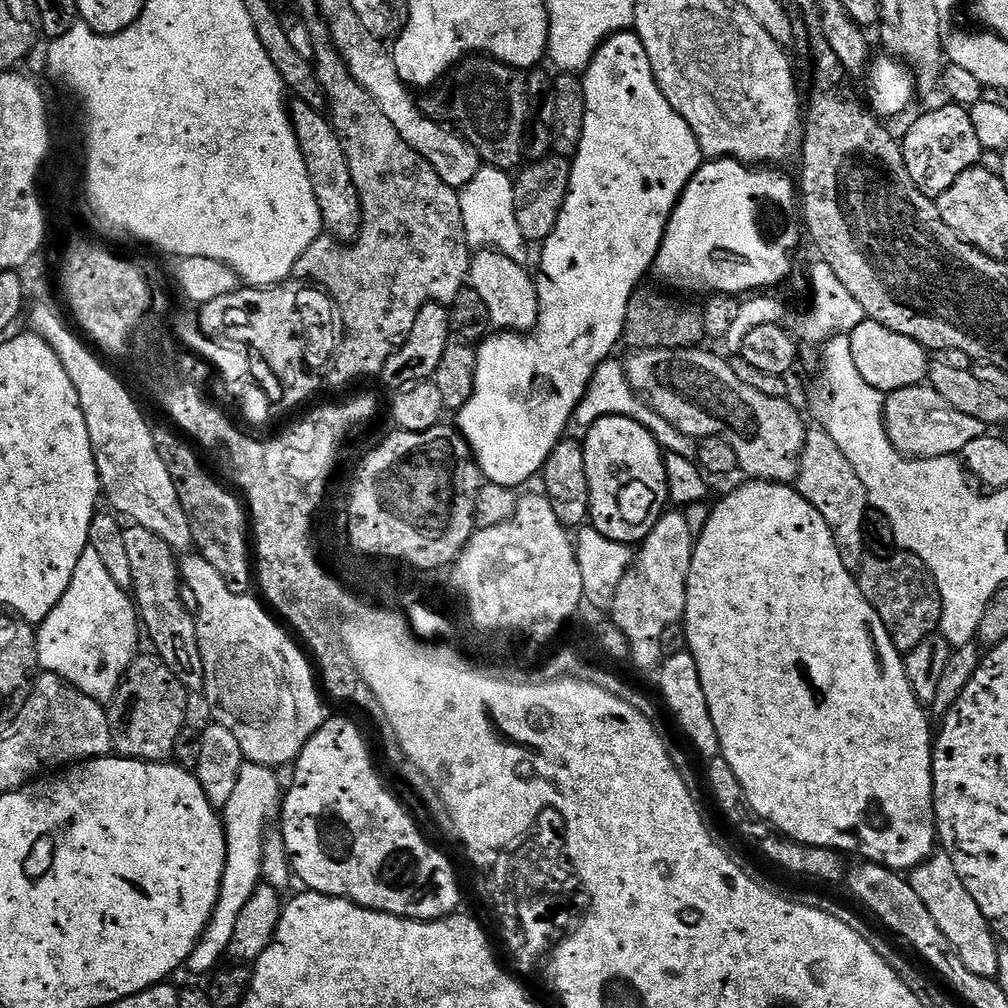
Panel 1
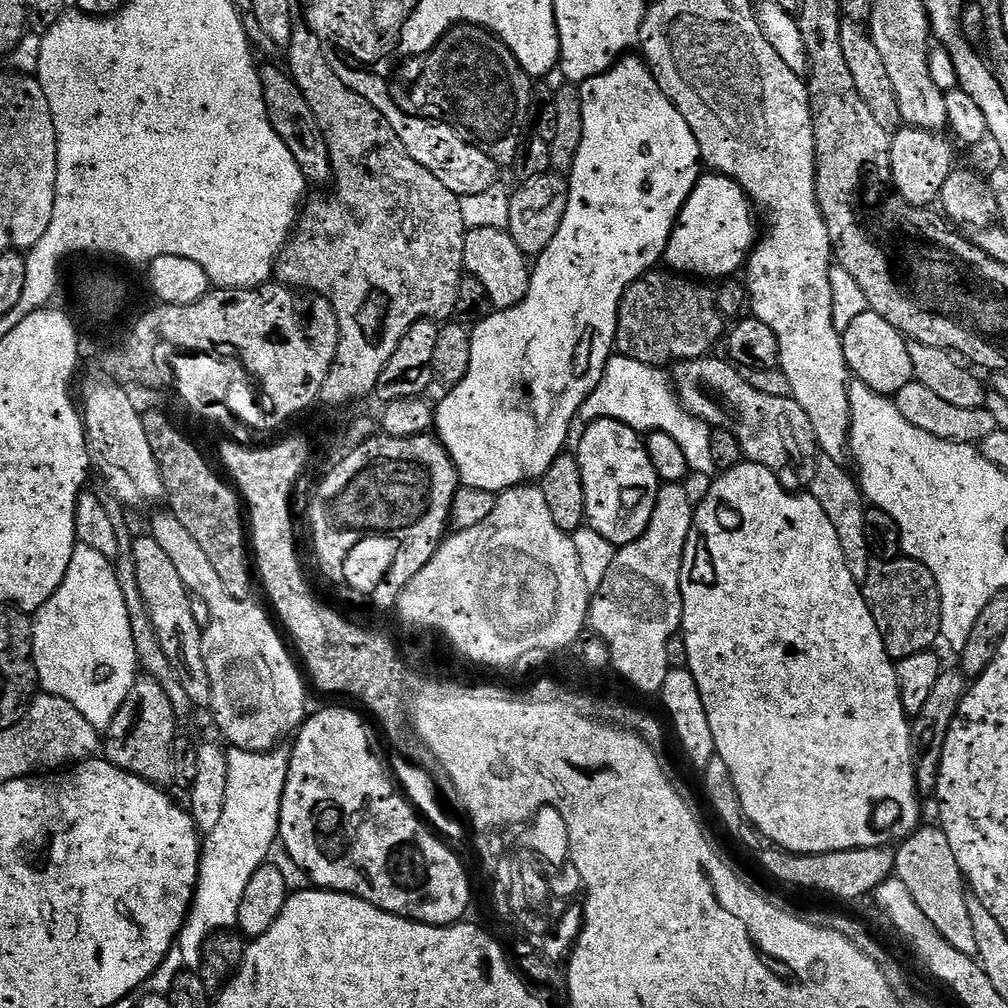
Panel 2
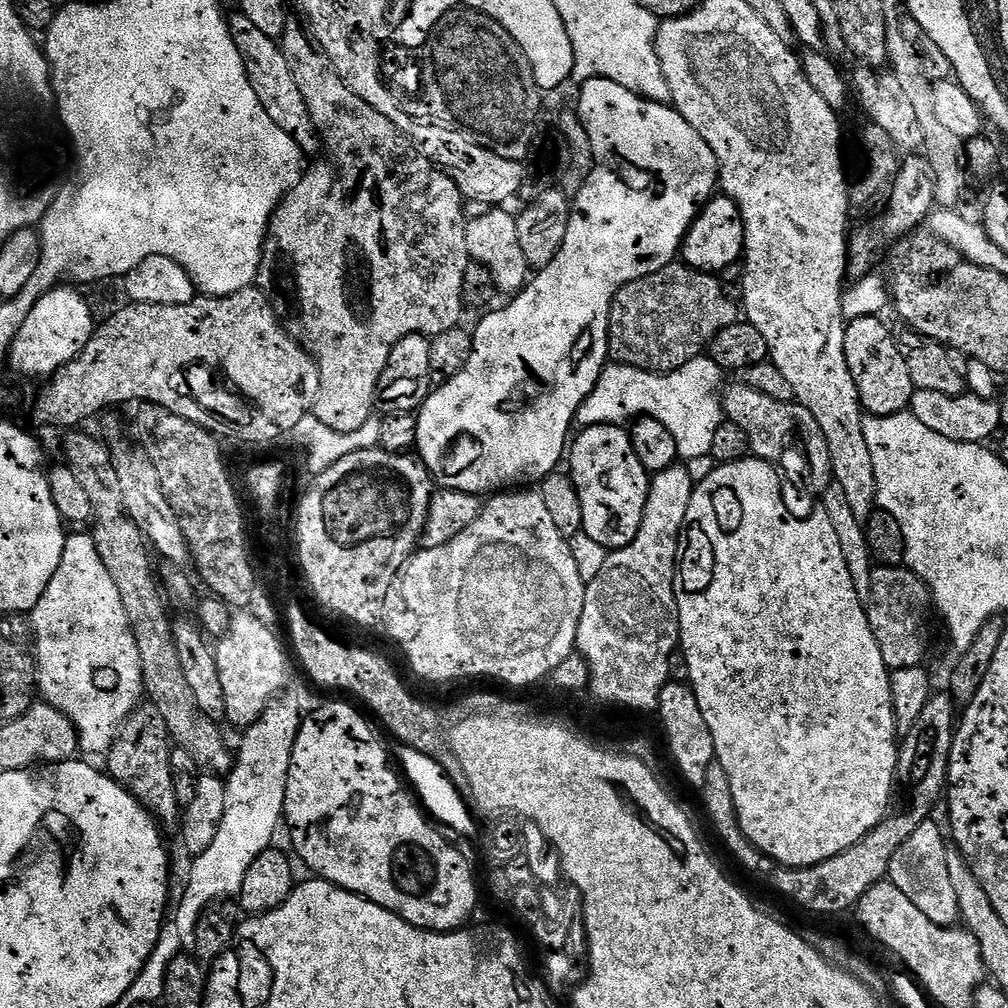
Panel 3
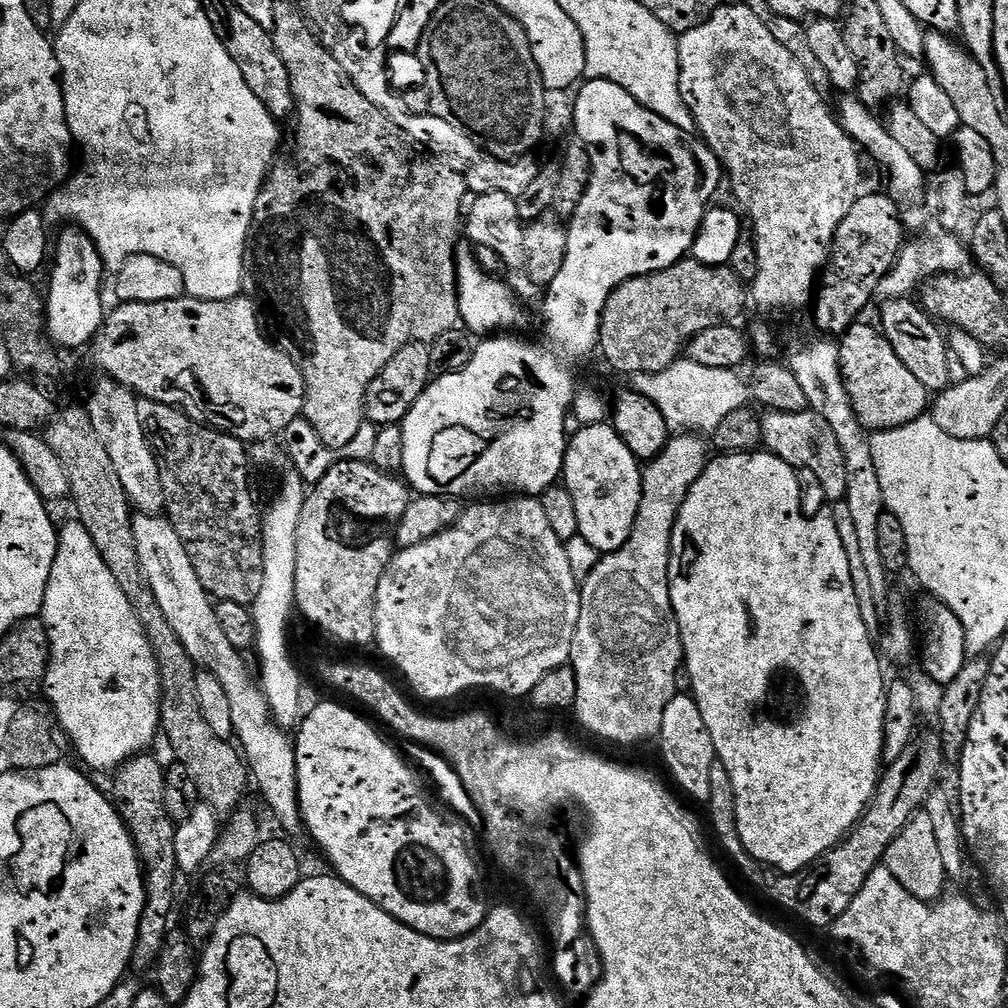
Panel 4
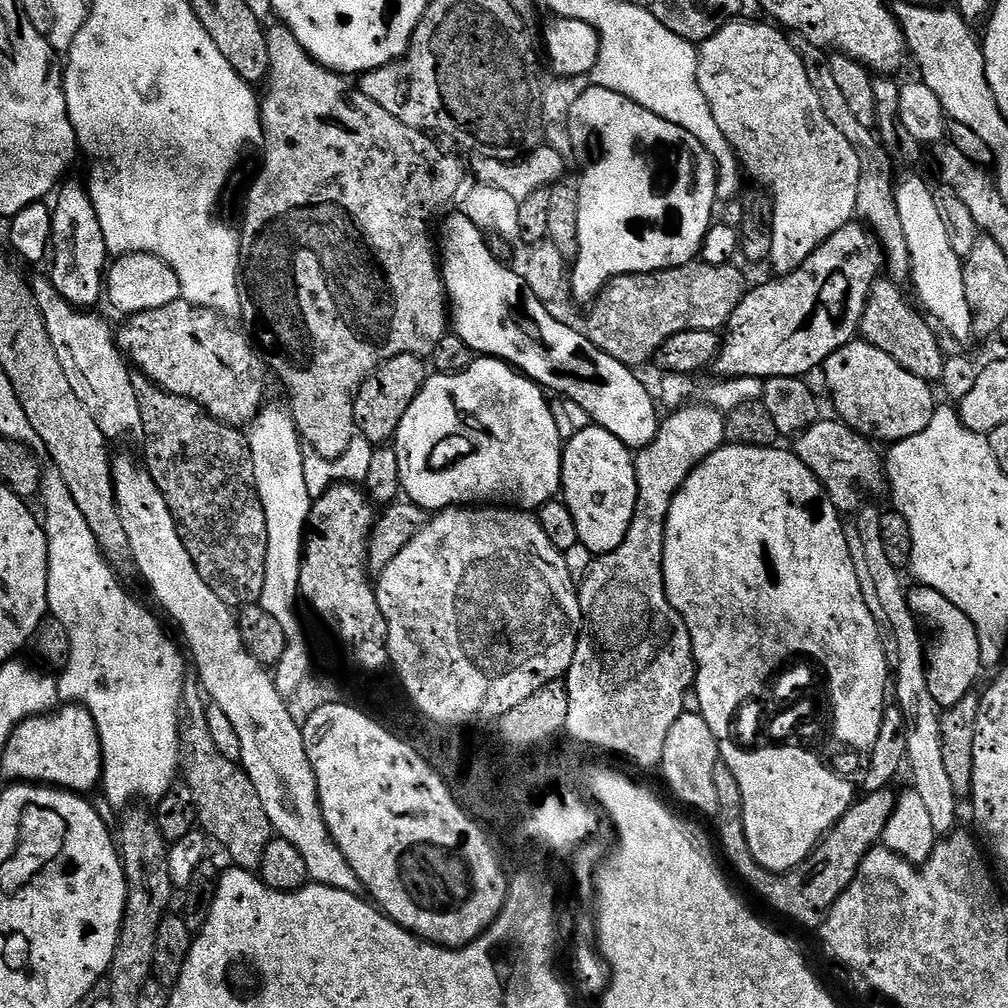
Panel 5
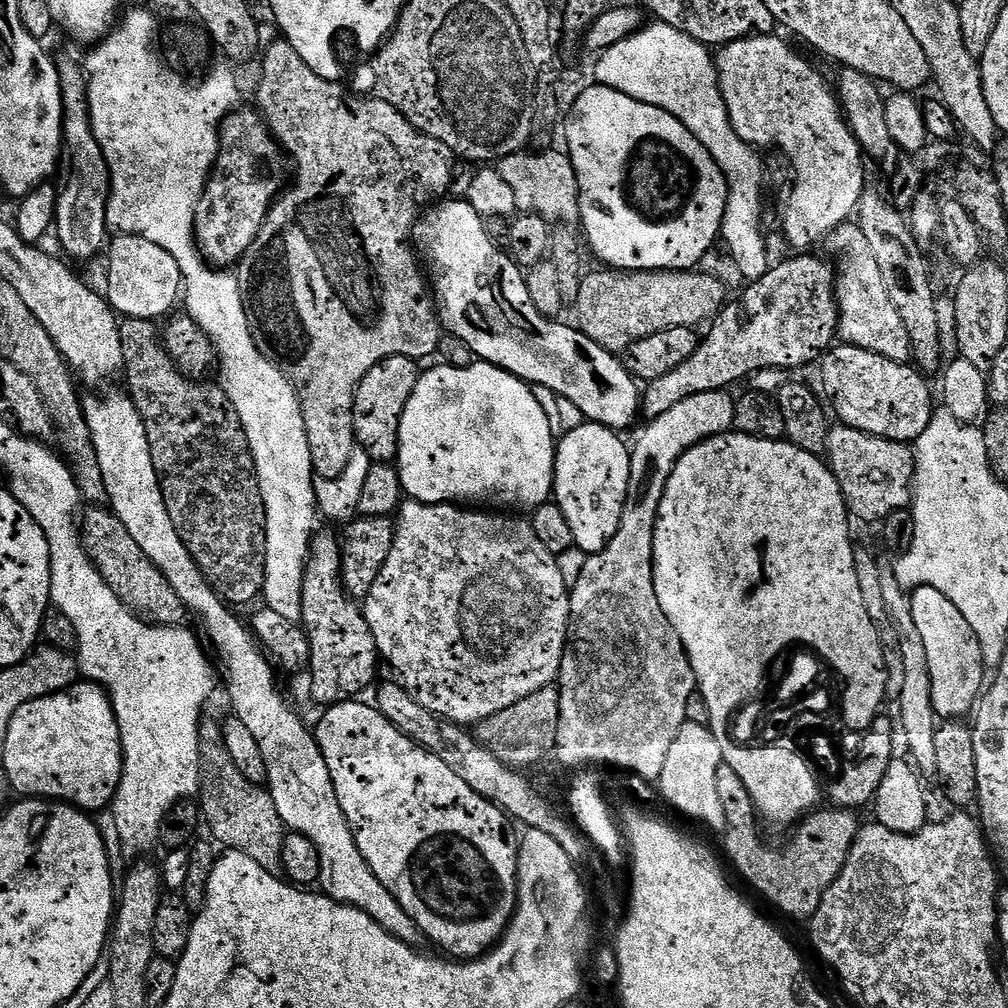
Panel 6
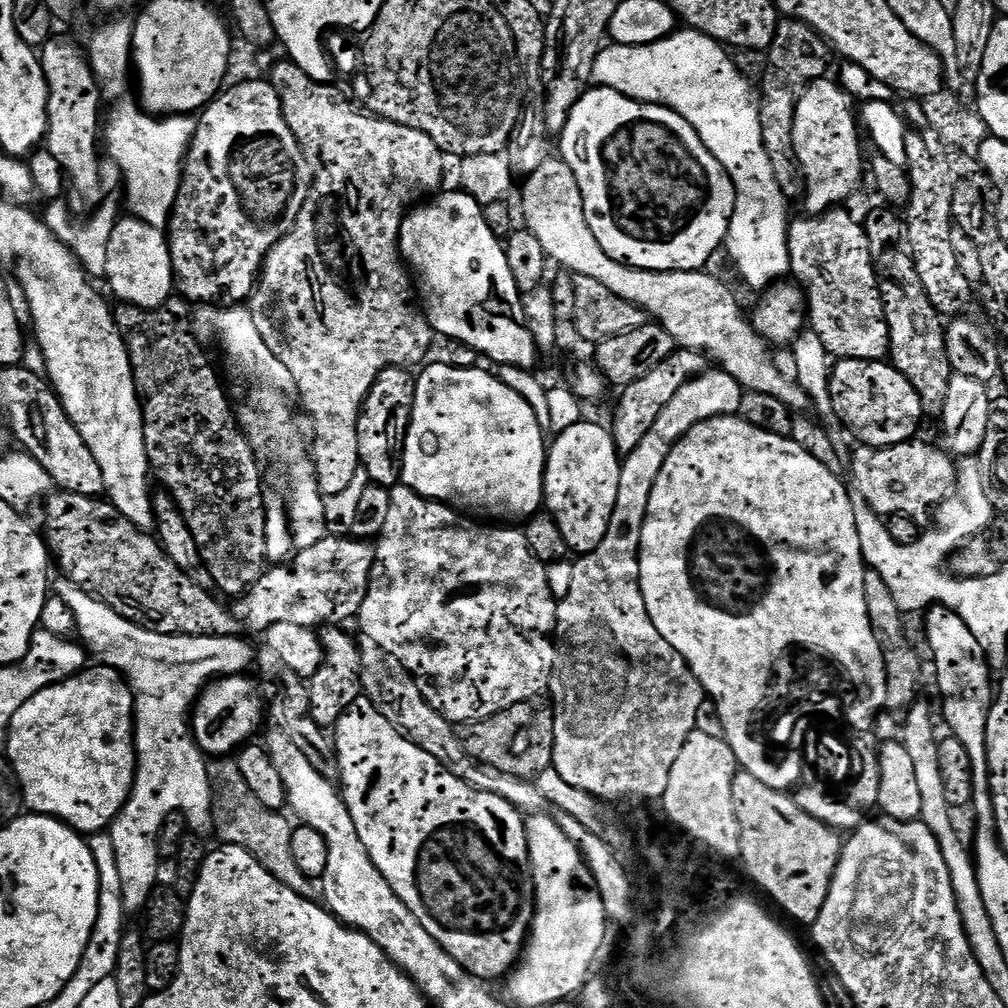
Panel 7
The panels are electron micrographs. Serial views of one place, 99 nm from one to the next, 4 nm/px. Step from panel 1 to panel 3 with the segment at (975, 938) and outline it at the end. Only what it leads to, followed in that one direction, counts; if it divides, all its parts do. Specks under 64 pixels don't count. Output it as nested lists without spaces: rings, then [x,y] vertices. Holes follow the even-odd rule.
[[[935,819],[922,822],[922,826],[918,826],[918,830],[914,830],[914,834],[910,834],[910,838],[906,838],[902,846],[898,846],[898,854],[894,854],[890,861],[887,875],[890,883],[898,886],[898,890],[902,890],[902,894],[906,894],[906,898],[910,898],[910,902],[914,902],[914,906],[918,906],[918,910],[922,910],[922,914],[930,918],[930,922],[943,928],[951,928],[960,920],[958,897],[954,894],[950,865],[946,862],[950,851],[950,844],[947,843],[949,841],[945,829],[943,832],[935,824]]]

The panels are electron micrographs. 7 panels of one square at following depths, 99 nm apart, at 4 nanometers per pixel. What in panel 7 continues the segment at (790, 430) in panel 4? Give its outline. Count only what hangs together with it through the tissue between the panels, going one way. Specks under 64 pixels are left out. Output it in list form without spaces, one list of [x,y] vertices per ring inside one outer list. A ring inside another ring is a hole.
[[[913,438],[889,448],[860,446],[855,449],[850,465],[851,483],[854,488],[856,483],[859,499],[865,500],[877,516],[904,515],[924,526],[929,523],[930,513],[955,492],[957,465],[943,447],[935,448],[920,439]]]

